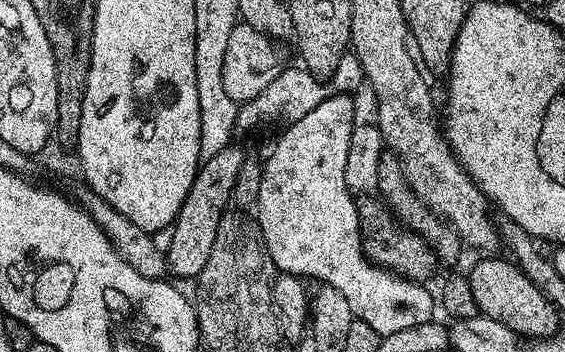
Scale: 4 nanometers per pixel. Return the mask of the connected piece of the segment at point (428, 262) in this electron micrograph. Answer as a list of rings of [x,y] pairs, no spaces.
[[[368,193],[358,196],[355,200],[355,208],[361,245],[370,263],[375,263],[387,271],[392,271],[395,275],[402,275],[404,279],[421,284],[426,284],[427,279],[434,277],[435,270],[440,270],[440,261],[433,253],[431,246],[420,235],[404,227],[378,194]]]

